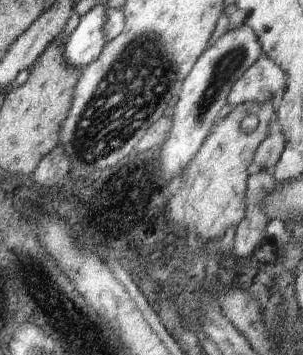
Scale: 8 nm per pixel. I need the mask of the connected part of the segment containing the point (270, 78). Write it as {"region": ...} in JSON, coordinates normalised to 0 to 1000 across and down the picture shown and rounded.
{"region":[[[855,163],[822,197],[769,237],[752,265],[752,293],[766,301],[875,282],[914,282],[947,242],[947,208],[894,163]]]}

